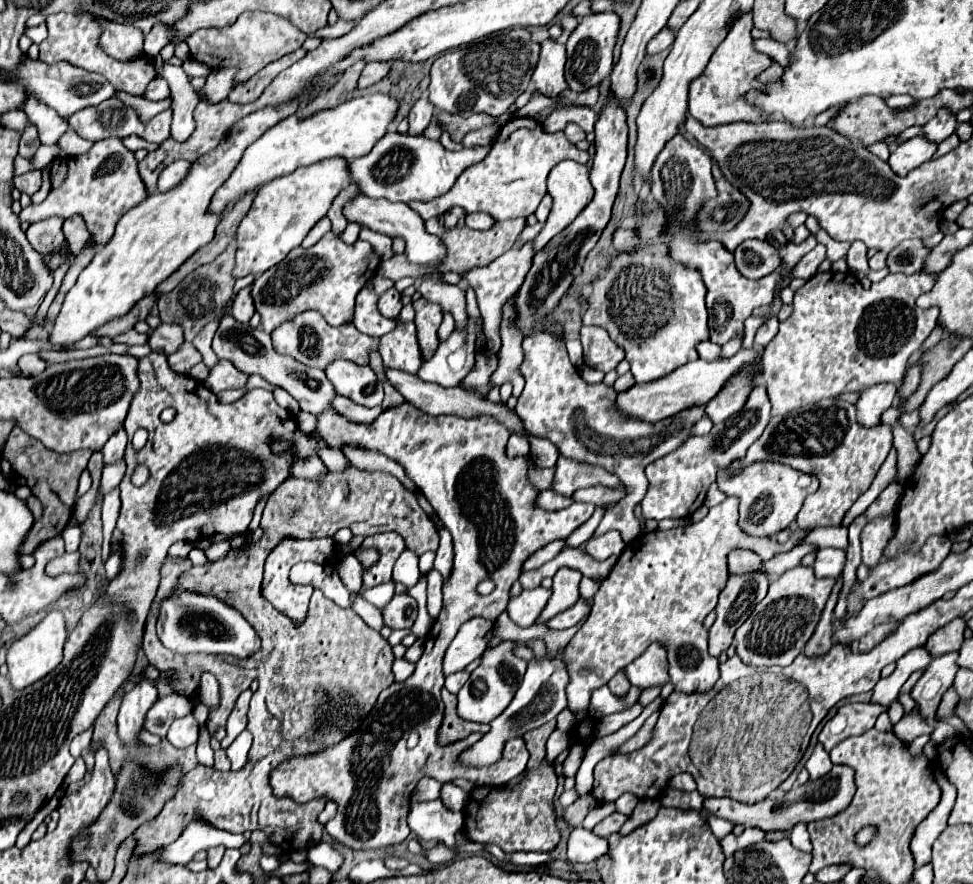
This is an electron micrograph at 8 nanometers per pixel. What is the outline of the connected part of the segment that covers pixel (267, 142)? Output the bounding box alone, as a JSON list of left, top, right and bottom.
[211,93,399,211]

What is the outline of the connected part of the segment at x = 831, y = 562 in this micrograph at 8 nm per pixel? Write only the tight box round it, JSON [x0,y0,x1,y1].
[813,549,845,577]

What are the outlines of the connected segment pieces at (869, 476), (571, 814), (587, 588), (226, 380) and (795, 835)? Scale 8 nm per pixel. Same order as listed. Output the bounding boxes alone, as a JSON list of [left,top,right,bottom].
[[741,399,893,527],[565,793,597,825],[579,577,599,601],[203,361,247,393],[791,825,811,853]]

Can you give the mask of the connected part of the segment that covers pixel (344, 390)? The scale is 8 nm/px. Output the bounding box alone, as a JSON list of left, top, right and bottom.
[325,359,383,407]

